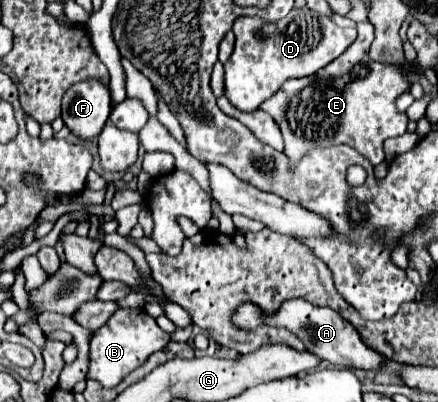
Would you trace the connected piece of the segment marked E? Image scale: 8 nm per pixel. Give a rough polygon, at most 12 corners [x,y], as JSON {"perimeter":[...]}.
{"perimeter":[[373,24],[259,106],[291,162],[347,144],[377,166],[407,132],[409,64],[369,58]]}

